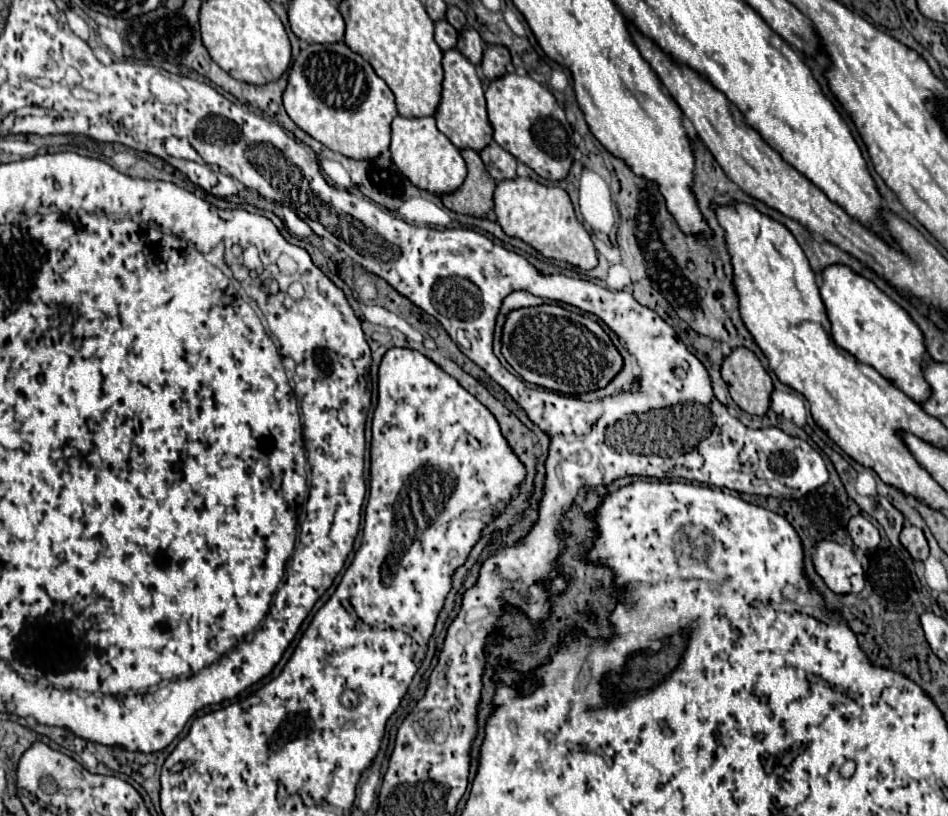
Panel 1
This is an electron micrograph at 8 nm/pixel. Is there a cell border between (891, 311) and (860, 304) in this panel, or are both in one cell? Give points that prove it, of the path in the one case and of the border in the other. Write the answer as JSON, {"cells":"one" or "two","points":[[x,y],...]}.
{"cells":"one","points":[[875,312]]}

